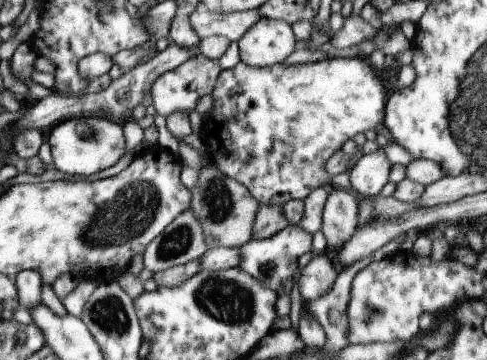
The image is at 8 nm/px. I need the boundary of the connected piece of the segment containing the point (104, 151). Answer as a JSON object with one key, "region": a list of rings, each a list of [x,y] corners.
{"region":[[[76,116],[60,122],[46,132],[54,166],[60,172],[88,177],[118,163],[126,154],[126,138],[122,121],[104,116]]]}

